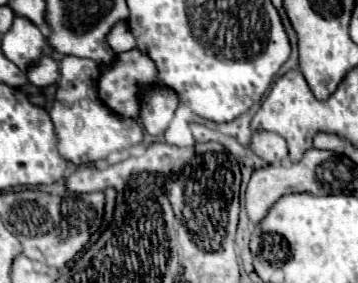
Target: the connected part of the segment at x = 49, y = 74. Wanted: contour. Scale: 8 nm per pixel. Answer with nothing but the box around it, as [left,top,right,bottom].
[27,57,59,89]

